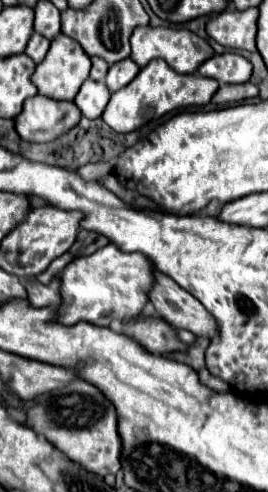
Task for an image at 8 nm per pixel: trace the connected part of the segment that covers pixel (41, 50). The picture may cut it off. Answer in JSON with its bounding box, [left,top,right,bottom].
[26,32,50,62]

